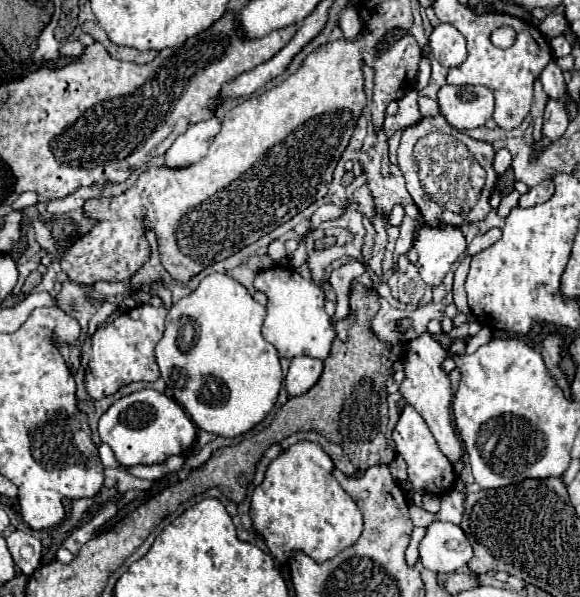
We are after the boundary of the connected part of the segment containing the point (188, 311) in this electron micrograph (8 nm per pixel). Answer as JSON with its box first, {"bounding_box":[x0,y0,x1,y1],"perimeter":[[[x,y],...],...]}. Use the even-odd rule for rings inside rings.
{"bounding_box":[156,273,282,439],"perimeter":[[[226,273],[206,275],[190,295],[170,307],[156,361],[172,397],[184,405],[198,429],[232,439],[272,411],[282,387],[282,367],[276,347],[260,333],[264,319],[266,305],[256,303]]]}

